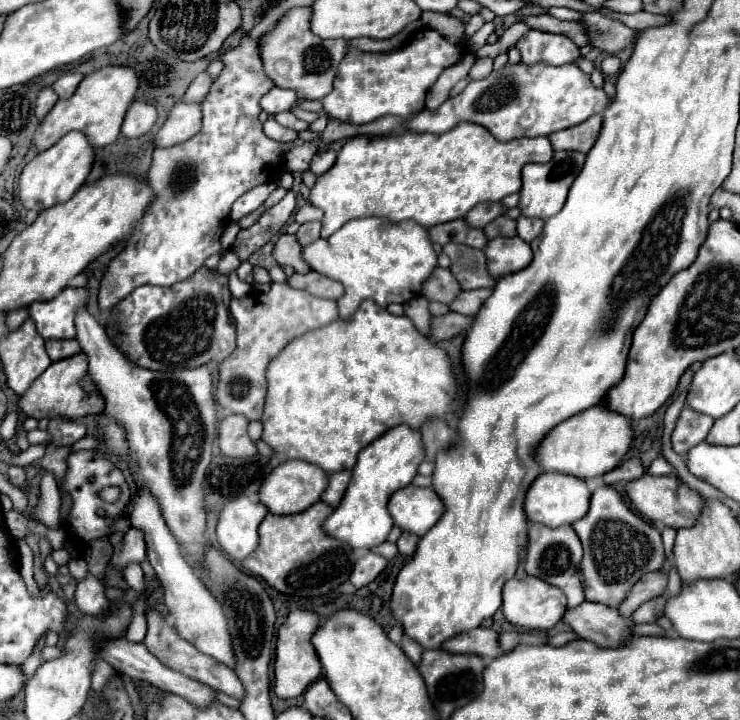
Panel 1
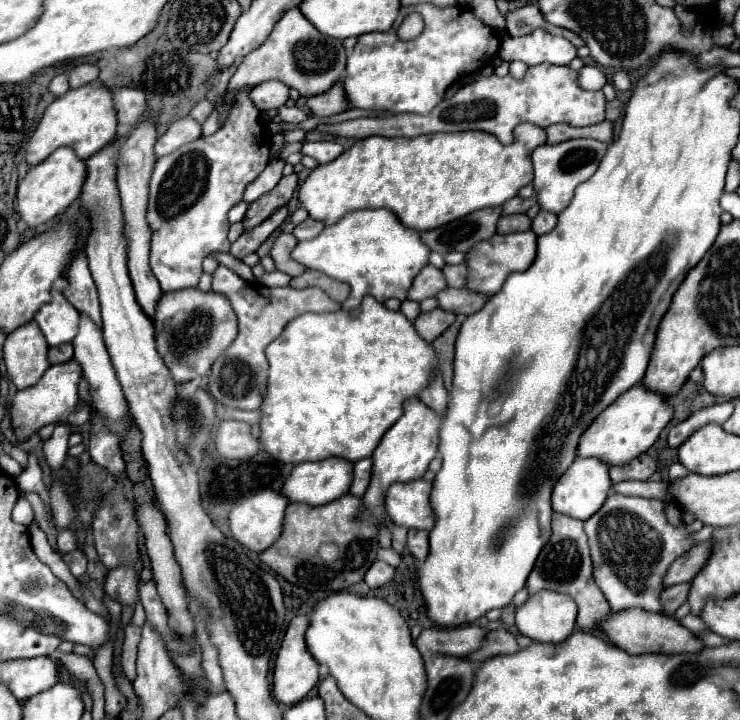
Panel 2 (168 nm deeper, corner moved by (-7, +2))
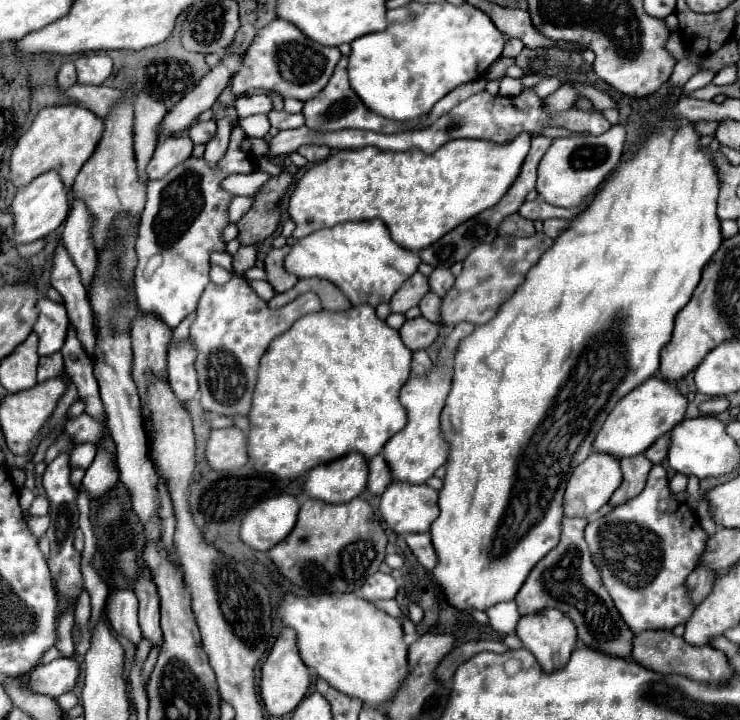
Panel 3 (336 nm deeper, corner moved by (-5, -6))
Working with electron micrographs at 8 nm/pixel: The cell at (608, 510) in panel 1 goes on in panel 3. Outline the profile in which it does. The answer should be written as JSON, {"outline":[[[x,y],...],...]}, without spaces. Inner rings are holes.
{"outline":[[[655,466],[649,472],[647,486],[639,496],[627,500],[621,506],[615,506],[607,516],[597,518],[587,524],[585,540],[589,544],[593,564],[601,574],[601,580],[615,602],[615,608],[621,612],[621,618],[631,628],[631,632],[643,630],[673,630],[677,624],[685,624],[693,614],[693,604],[685,592],[685,578],[693,572],[699,562],[701,552],[705,550],[707,534],[701,530],[693,510],[687,504],[677,502],[667,484],[667,472],[663,466]]]}

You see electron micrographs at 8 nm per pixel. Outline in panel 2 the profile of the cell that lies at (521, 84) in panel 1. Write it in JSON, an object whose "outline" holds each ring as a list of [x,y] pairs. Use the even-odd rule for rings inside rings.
{"outline":[[[531,66],[525,74],[523,80],[515,80],[511,76],[499,78],[499,76],[485,76],[479,78],[463,88],[459,88],[451,98],[445,98],[441,104],[437,104],[433,108],[433,112],[419,116],[419,114],[395,114],[395,116],[387,116],[387,118],[359,118],[359,120],[345,120],[345,122],[321,122],[317,124],[317,132],[321,134],[331,134],[331,136],[343,136],[343,138],[367,138],[371,134],[379,134],[379,136],[405,136],[405,138],[415,138],[421,134],[435,134],[435,132],[461,132],[461,130],[483,130],[489,132],[493,136],[497,136],[503,144],[511,144],[513,140],[513,130],[515,126],[519,126],[521,122],[533,122],[539,124],[541,128],[547,128],[551,124],[571,124],[571,126],[591,126],[591,124],[599,124],[605,120],[605,96],[603,92],[587,92],[581,90],[577,86],[577,72],[571,70],[569,66]]]}

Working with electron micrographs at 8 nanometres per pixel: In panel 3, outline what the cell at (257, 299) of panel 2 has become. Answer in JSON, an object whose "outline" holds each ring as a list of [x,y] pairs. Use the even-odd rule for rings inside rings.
{"outline":[[[233,276],[227,284],[207,284],[191,326],[193,346],[199,352],[195,364],[199,372],[201,406],[213,414],[247,416],[257,384],[259,360],[271,340],[287,332],[295,320],[321,310],[321,300],[313,292],[301,294],[293,302],[273,310],[255,294],[245,278]]]}

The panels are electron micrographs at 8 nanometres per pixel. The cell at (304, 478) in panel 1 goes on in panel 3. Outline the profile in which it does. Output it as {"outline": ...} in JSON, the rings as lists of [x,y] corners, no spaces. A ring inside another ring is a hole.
{"outline":[[[353,452],[335,462],[313,468],[303,484],[303,492],[327,504],[345,504],[359,496],[367,484],[367,460]]]}

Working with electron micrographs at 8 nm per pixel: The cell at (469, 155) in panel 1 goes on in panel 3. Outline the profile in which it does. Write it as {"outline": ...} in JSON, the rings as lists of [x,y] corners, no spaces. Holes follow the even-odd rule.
{"outline":[[[525,132],[509,144],[451,140],[433,154],[425,154],[417,148],[385,152],[371,146],[339,150],[311,166],[291,192],[289,216],[297,224],[295,238],[347,220],[381,218],[401,248],[417,252],[469,218],[493,208],[521,174],[529,146],[531,134]]]}

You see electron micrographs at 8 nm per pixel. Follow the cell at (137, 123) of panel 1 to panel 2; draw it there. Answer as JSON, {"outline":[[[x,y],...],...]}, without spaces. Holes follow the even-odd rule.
{"outline":[[[113,88],[111,94],[119,124],[135,124],[145,112],[145,96],[137,88]]]}

